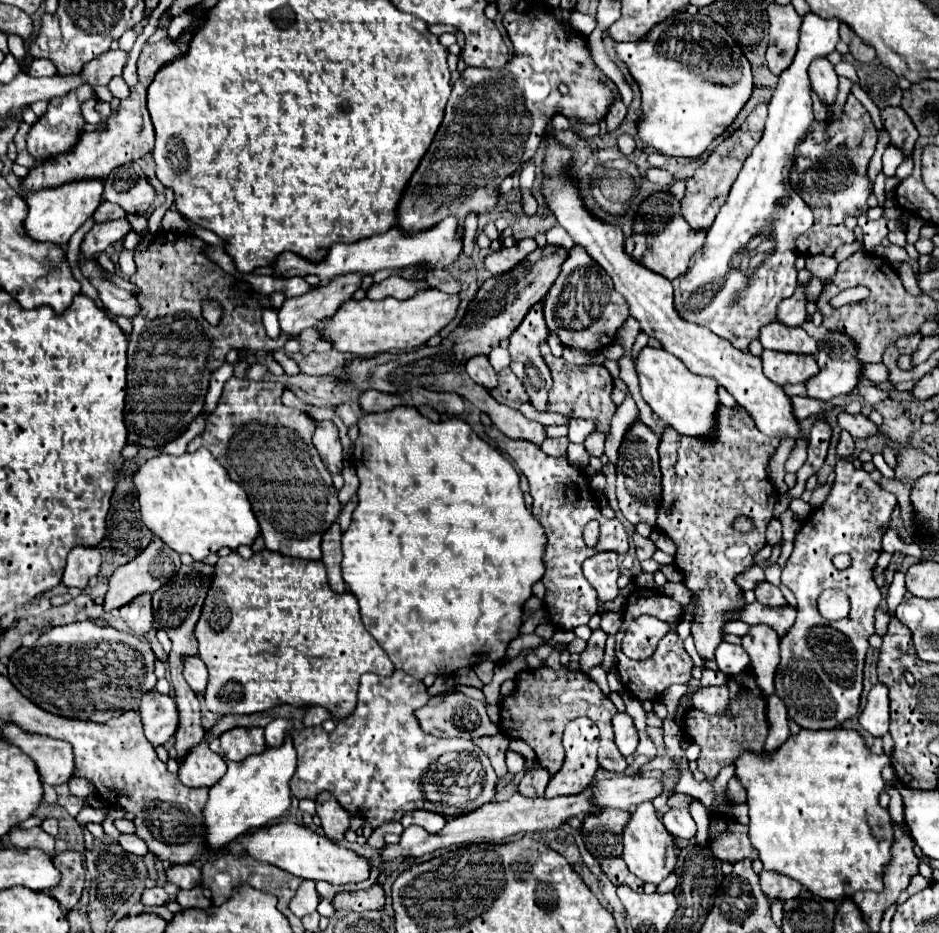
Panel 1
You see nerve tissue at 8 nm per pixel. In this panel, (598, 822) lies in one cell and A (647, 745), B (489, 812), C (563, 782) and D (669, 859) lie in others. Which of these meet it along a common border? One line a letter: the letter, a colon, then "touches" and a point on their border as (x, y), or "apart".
A: apart
B: touches (593, 814)
C: apart
D: touches (622, 833)

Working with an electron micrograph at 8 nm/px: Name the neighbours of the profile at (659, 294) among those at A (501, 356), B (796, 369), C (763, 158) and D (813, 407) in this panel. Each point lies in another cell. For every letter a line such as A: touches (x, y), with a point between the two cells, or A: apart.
A: apart
B: touches (765, 374)
C: touches (702, 325)
D: touches (793, 410)

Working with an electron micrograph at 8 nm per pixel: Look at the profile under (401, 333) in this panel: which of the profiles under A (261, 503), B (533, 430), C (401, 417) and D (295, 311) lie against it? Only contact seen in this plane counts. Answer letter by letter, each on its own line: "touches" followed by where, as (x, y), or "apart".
A: apart
B: touches (386, 351)
C: apart
D: touches (336, 310)

